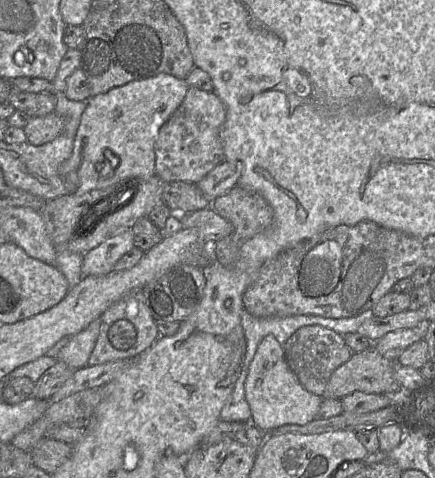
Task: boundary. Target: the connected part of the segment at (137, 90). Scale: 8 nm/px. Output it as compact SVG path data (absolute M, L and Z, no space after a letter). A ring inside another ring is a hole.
M161 73L154 77L142 79L142 80L134 80L130 81L129 83L114 87L107 91L106 93L98 94L96 96L93 96L89 98L86 103L86 108L81 116L80 124L74 139L72 154L59 166L59 175L68 190L69 194L75 194L75 195L82 195L84 193L87 193L92 190L97 189L106 189L111 186L120 186L117 191L122 189L123 187L128 188L125 184L128 182L132 182L134 180L146 180L150 177L156 175L155 171L155 151L154 151L154 144L158 135L158 132L162 125L170 118L170 116L176 111L176 109L180 106L182 103L184 97L186 96L186 93L188 91L189 86L187 85L185 79L178 79L170 74ZM108 157L110 159L111 165L113 166L113 171L109 174L104 174L104 171L107 168L108 161L105 159Z

